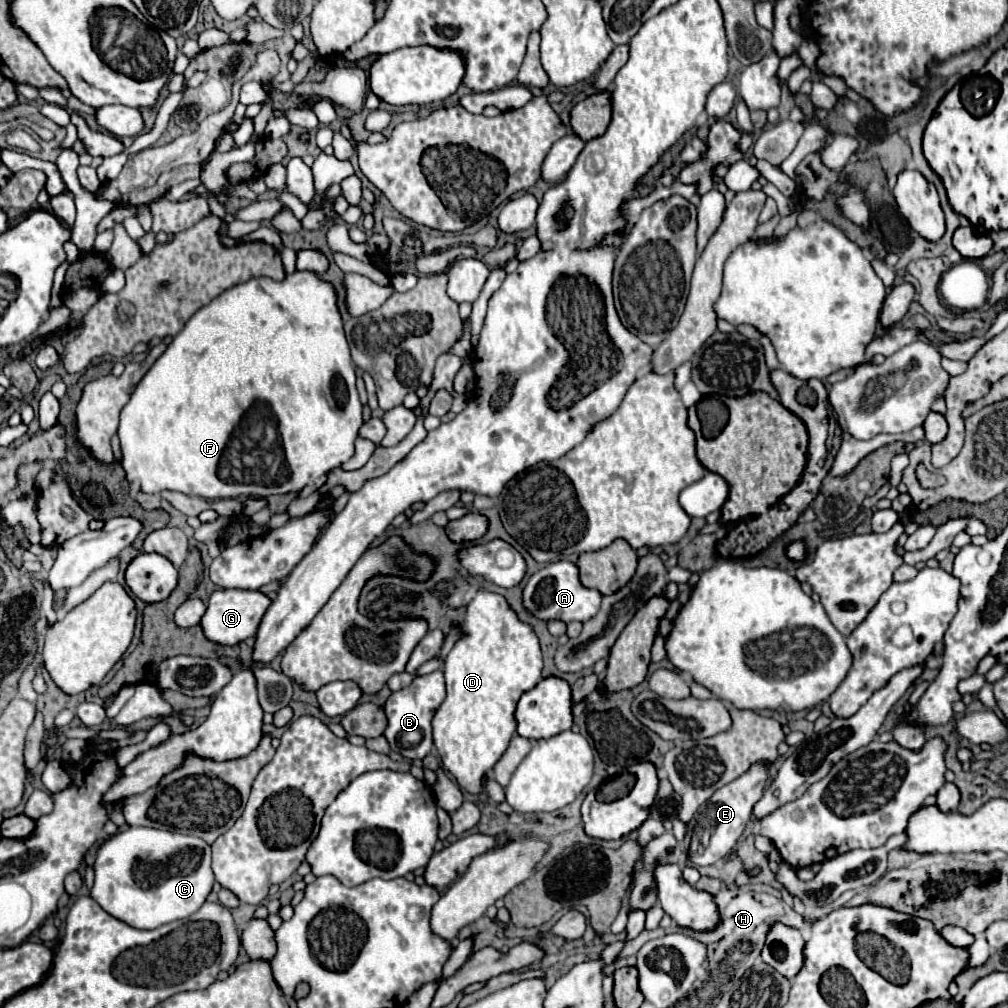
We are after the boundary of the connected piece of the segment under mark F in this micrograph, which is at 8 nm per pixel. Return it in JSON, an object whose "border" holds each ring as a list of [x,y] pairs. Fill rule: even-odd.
{"border":[[[294,272],[286,276],[282,282],[276,282],[272,278],[252,278],[244,284],[232,286],[230,290],[224,290],[220,296],[216,296],[208,306],[200,308],[188,324],[174,336],[166,352],[154,362],[154,366],[144,374],[140,384],[134,388],[128,404],[120,412],[120,426],[118,426],[118,438],[120,438],[120,450],[122,460],[120,466],[126,472],[128,484],[138,482],[140,490],[146,494],[158,494],[162,490],[176,490],[190,496],[202,496],[206,500],[218,500],[218,498],[236,498],[236,496],[272,496],[272,494],[288,494],[288,492],[300,492],[312,478],[318,478],[322,474],[328,474],[332,468],[340,466],[354,454],[354,440],[358,436],[358,428],[362,426],[362,404],[358,400],[356,392],[356,374],[354,364],[350,358],[348,342],[342,328],[342,318],[336,308],[336,292],[332,284],[320,280],[320,276],[312,272]],[[340,376],[346,382],[348,398],[340,406],[332,394],[332,380]],[[254,402],[266,402],[272,408],[272,414],[276,418],[276,442],[278,446],[268,448],[264,444],[254,446],[240,446],[240,442],[234,442],[232,436],[240,424],[240,418],[250,410]]]}

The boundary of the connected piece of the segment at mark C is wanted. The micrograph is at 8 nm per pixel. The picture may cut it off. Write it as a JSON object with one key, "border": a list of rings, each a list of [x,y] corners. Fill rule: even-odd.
{"border":[[[128,828],[110,836],[96,852],[92,900],[116,920],[152,930],[196,912],[212,890],[214,874],[210,868],[210,846],[188,834],[158,828]]]}

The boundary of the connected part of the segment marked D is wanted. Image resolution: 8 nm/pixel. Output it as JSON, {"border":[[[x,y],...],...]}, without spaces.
{"border":[[[478,590],[460,622],[462,638],[444,660],[446,700],[434,714],[434,746],[442,764],[468,792],[482,792],[482,776],[492,770],[516,734],[514,710],[520,696],[540,682],[542,650],[534,628],[518,618],[504,596]]]}

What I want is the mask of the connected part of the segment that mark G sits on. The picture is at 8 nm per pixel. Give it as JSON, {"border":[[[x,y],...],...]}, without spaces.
{"border":[[[216,590],[210,596],[208,602],[208,610],[200,622],[204,636],[220,646],[236,646],[238,642],[244,642],[246,638],[252,638],[258,630],[258,624],[266,612],[266,608],[270,606],[270,600],[260,594],[260,592],[252,592],[252,590]]]}

